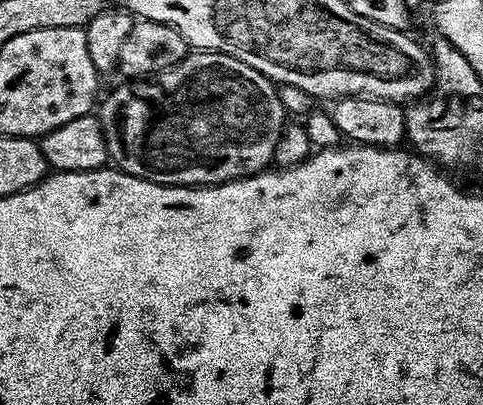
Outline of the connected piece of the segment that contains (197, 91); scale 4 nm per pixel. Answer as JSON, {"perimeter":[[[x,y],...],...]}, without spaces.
{"perimeter":[[[193,51],[191,54],[179,60],[174,66],[170,66],[161,72],[155,72],[152,76],[133,79],[131,82],[120,82],[116,89],[103,100],[98,108],[100,125],[106,138],[106,146],[111,163],[115,167],[150,182],[159,184],[178,184],[181,186],[203,186],[205,184],[225,184],[227,180],[241,180],[243,176],[254,176],[257,172],[265,171],[273,163],[275,147],[284,132],[286,125],[286,113],[276,93],[277,85],[258,70],[246,66],[246,62],[238,62],[230,54],[221,52]]]}

